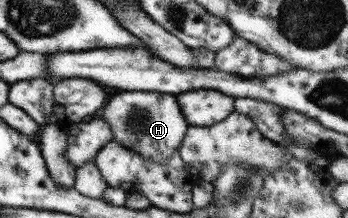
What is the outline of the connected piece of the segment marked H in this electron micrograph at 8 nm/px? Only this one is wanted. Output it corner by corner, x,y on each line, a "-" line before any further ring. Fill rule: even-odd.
120,92
108,98
108,102
99,112
109,126
113,142
154,163
162,163
164,159
170,159
172,153
180,147
186,129
189,127
178,110
174,96
160,94
160,92

